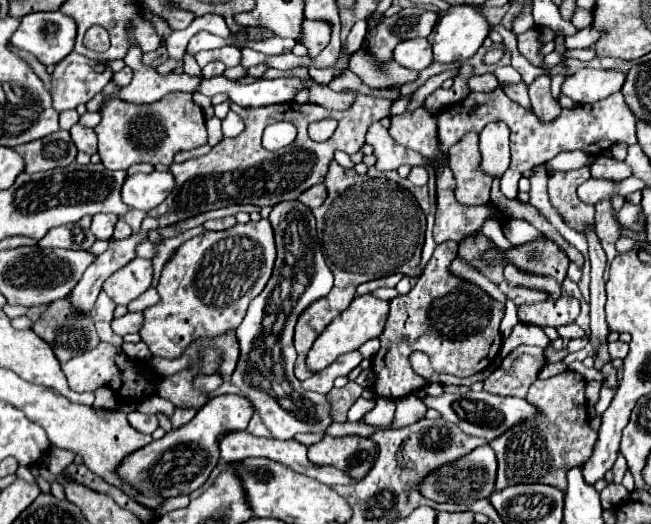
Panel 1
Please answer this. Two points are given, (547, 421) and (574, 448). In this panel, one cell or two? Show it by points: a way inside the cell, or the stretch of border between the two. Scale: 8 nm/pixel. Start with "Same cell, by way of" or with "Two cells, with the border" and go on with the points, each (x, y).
Same cell, by way of (552, 444)

